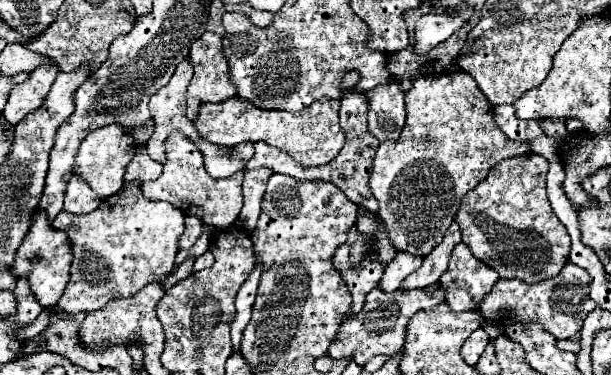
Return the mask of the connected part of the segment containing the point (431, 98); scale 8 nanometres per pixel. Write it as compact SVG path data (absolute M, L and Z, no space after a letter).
M448 72L438 76L420 76L406 92L406 126L398 142L382 142L374 158L370 188L380 202L378 216L384 222L394 250L414 256L428 256L444 238L444 232L454 222L460 200L476 188L492 166L504 158L514 158L530 152L528 142L510 140L494 122L494 112L486 96L478 90L476 80L466 72Z

